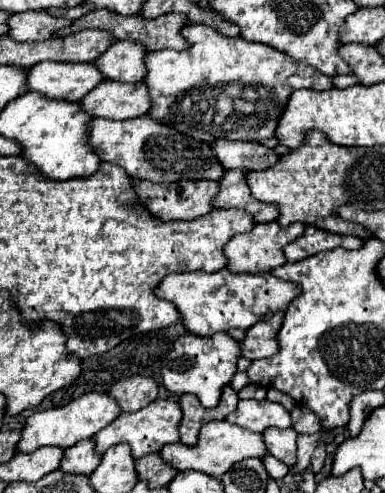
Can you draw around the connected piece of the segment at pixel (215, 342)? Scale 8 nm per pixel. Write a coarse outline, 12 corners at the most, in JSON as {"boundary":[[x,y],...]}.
{"boundary":[[225,332],[183,334],[161,366],[163,386],[219,402],[239,342]]}

